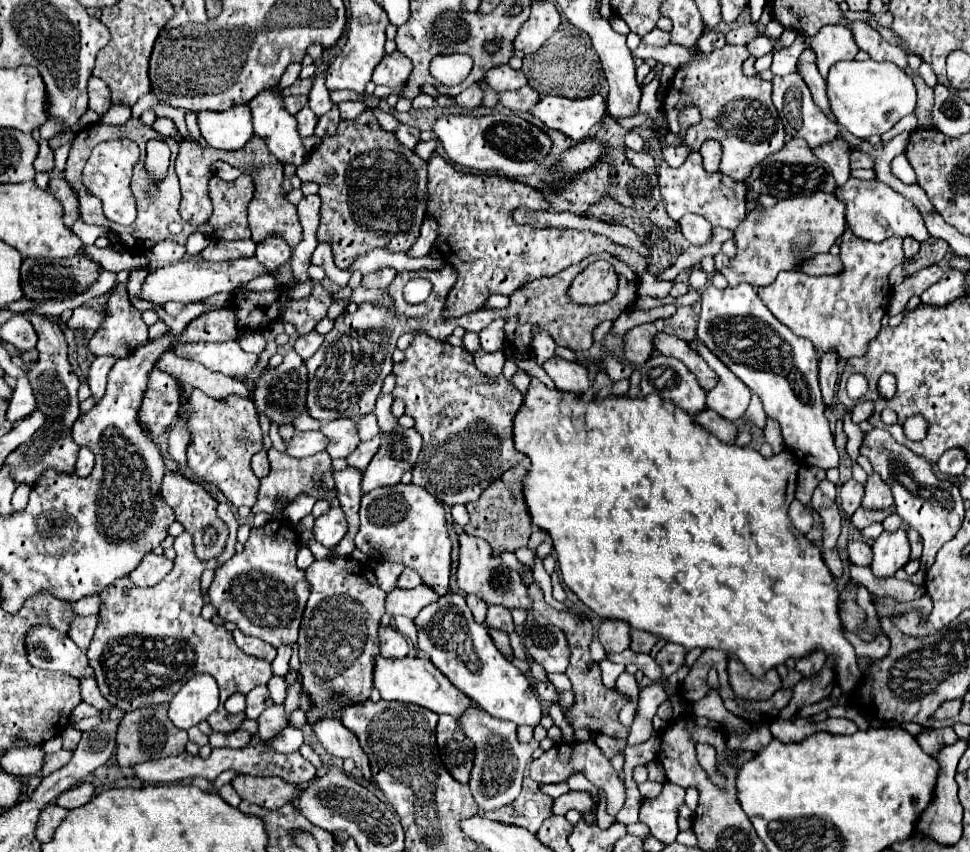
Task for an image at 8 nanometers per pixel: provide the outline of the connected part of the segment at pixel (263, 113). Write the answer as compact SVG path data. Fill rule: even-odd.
M265 90L257 94L249 106L255 134L265 140L269 152L277 156L283 166L301 166L309 152L297 134L295 116L287 114L283 108L281 94Z

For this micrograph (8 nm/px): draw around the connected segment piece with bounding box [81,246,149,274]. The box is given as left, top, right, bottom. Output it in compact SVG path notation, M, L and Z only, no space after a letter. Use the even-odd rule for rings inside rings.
M81 246L81 254L89 256L91 260L97 260L103 266L103 270L109 270L113 274L119 274L121 270L133 270L133 268L149 266L149 260L147 260L145 254L99 250L99 248L93 248L93 246Z

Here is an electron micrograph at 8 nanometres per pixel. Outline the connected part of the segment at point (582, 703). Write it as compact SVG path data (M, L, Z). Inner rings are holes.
M533 582L529 586L529 596L533 598L533 616L545 616L551 624L559 626L567 640L569 640L569 648L571 648L571 662L569 662L569 668L567 668L567 678L571 680L573 684L573 704L569 708L563 708L565 712L565 718L569 720L569 724L573 726L573 730L579 730L579 728L587 728L589 732L593 734L605 734L605 736L615 736L615 738L627 738L629 736L629 728L623 726L619 722L619 710L629 702L627 696L619 694L617 690L611 690L607 688L603 682L601 682L601 672L599 672L599 664L591 660L589 656L589 644L593 640L593 628L589 624L589 620L585 620L583 626L577 626L573 616L567 614L567 612L557 612L553 610L545 600L543 600L543 594L541 594L541 586L537 582Z

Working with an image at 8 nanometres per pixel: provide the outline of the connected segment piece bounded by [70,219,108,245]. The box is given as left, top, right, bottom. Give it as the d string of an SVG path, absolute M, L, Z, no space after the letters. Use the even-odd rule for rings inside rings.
M81 219L75 222L70 229L86 245L93 245L98 237L106 236L108 232L108 229L104 226L88 225Z

